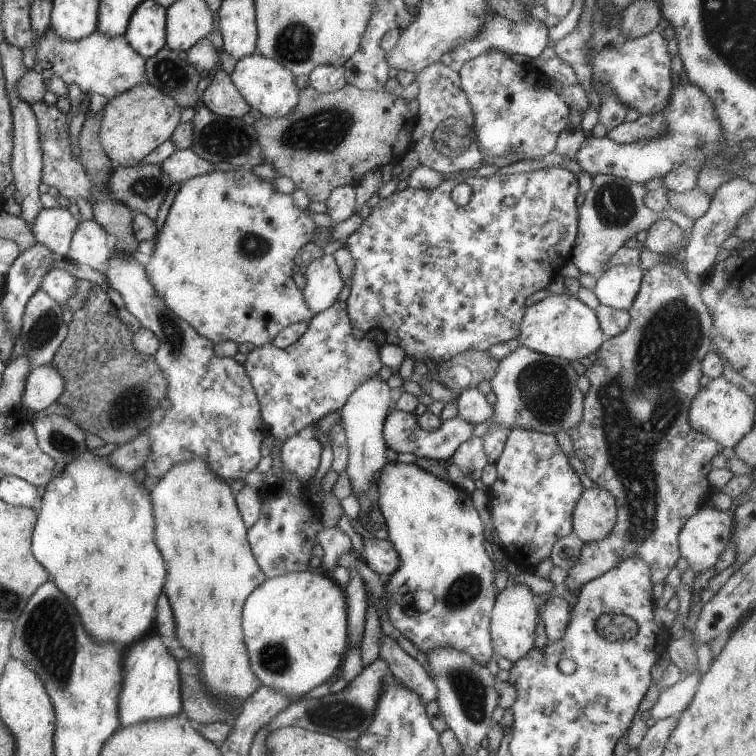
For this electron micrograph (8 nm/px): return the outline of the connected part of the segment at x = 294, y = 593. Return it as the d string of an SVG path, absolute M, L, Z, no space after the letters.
M310 568L305 571L267 578L264 582L260 583L260 586L250 594L250 598L244 602L244 610L242 610L242 628L244 628L243 641L246 643L248 654L250 654L249 660L252 670L260 679L261 684L288 695L294 702L306 696L309 690L312 690L325 680L328 680L334 672L336 672L336 668L340 666L340 662L342 662L342 654L346 652L349 644L347 602L344 589L328 574L319 573L319 570L311 570Z

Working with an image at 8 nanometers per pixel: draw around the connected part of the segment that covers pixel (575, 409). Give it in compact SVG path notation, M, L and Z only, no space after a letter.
M521 344L508 356L498 361L495 375L491 378L492 391L496 395L496 403L493 405L494 412L490 420L504 425L509 431L516 427L522 427L523 429L535 430L554 436L559 432L568 434L579 425L583 418L585 394L576 385L579 375L566 359L534 352Z

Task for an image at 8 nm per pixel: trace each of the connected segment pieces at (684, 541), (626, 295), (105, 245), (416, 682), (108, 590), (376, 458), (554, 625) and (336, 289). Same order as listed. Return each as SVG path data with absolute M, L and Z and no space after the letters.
M711 505L700 507L688 518L679 532L679 551L696 575L715 566L731 540L733 529L733 518L730 518L730 514Z
M632 263L615 265L599 276L593 292L602 305L628 311L640 290L644 273Z
M82 220L74 231L64 259L78 266L103 272L114 252L113 242L105 228L98 222Z
M384 635L379 657L388 663L392 678L406 689L413 690L423 703L428 704L437 698L438 689L433 678L416 658L408 655L400 647L396 640Z
M100 451L88 452L81 456L80 459L69 462L64 471L59 475L50 479L45 486L45 492L42 496L43 500L41 508L38 510L36 524L31 538L31 551L36 560L49 572L50 580L72 600L72 604L76 606L84 628L88 630L89 637L94 636L98 642L106 642L112 640L118 644L118 648L124 650L124 644L132 646L138 639L150 634L154 629L154 618L156 618L156 600L164 588L164 580L166 580L166 566L164 566L164 558L156 548L154 536L154 514L152 514L152 497L151 492L147 491L143 482L139 483L134 479L132 473L127 473L110 465L111 462L106 455Z
M378 374L366 379L356 390L348 397L346 404L340 408L341 425L347 434L349 444L349 459L345 468L345 473L350 479L353 495L369 496L374 484L370 481L374 474L380 472L383 466L387 464L385 438L383 435L383 426L388 413L391 411L391 388L384 380L378 378Z
M554 594L544 606L540 606L540 611L542 611L542 620L544 620L549 643L560 640L568 628L571 605L562 597Z
M324 255L313 260L303 271L307 283L302 292L307 305L314 314L330 308L344 288L334 255Z

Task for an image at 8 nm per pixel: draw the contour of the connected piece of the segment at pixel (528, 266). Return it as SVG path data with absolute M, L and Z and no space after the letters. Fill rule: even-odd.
M547 167L509 175L496 173L488 177L476 175L462 178L460 173L455 173L442 181L434 190L406 187L405 190L397 190L387 198L380 199L370 215L362 221L360 228L344 242L344 246L351 252L357 267L352 278L350 296L346 302L351 325L362 330L363 338L374 341L380 348L385 344L400 346L406 357L415 361L421 360L426 365L431 359L437 365L436 370L444 361L468 349L488 351L492 345L518 338L521 320L527 309L526 298L546 288L571 258L571 250L578 234L579 207L576 206L578 194L579 184L576 174L561 167ZM463 182L472 188L472 198L467 204L457 205L450 197L450 192L454 186Z

